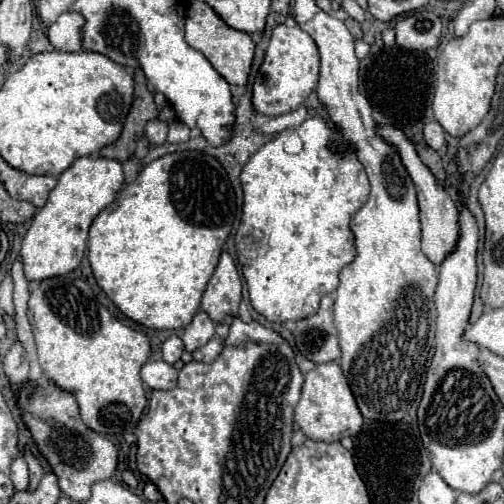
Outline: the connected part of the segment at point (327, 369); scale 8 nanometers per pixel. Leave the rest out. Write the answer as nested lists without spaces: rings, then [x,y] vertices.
[[[337,362],[319,364],[305,374],[301,400],[295,408],[295,422],[307,438],[321,442],[337,442],[345,436],[355,436],[361,430],[363,416],[357,408],[357,402],[353,400],[351,388]]]

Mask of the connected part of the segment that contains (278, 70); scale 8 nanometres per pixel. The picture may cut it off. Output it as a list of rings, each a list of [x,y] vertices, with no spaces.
[[[279,24],[273,28],[265,60],[253,82],[253,110],[265,116],[281,116],[297,110],[313,92],[319,78],[319,52],[313,38],[299,26]]]

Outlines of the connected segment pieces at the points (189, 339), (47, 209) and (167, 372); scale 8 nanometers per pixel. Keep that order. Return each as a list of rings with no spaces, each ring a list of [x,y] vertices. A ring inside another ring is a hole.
[[[199,310],[191,320],[191,324],[185,328],[185,334],[183,334],[185,350],[193,352],[201,344],[207,344],[213,336],[215,336],[215,322],[209,318],[207,312]]]
[[[83,156],[77,158],[73,162],[73,166],[69,166],[61,176],[57,186],[51,190],[49,200],[45,202],[45,206],[41,210],[37,210],[37,214],[33,216],[33,224],[29,226],[23,242],[21,242],[21,258],[23,258],[23,266],[25,266],[25,278],[27,280],[45,280],[45,278],[53,278],[53,276],[63,276],[67,272],[76,269],[84,256],[87,248],[87,238],[89,226],[95,220],[95,216],[109,206],[117,192],[123,186],[123,170],[121,164],[117,160],[109,160],[109,158],[91,158],[91,156]]]
[[[163,360],[147,362],[141,368],[141,378],[147,386],[155,390],[169,390],[177,384],[177,370],[171,364],[165,364]]]

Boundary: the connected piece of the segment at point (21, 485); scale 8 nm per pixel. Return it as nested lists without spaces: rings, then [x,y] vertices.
[[[21,456],[15,458],[13,464],[11,464],[11,480],[13,480],[15,490],[27,490],[27,486],[29,486],[27,464],[25,464],[25,460]]]

